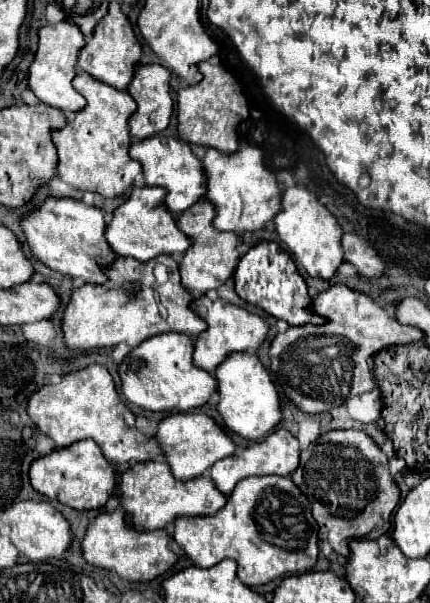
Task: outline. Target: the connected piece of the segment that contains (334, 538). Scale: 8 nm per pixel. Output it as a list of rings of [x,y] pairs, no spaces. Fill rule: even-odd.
[[[331,430],[331,432],[323,434],[323,436],[319,436],[315,442],[309,444],[307,450],[301,452],[301,464],[299,464],[299,468],[291,474],[291,478],[293,478],[295,486],[299,486],[299,490],[303,490],[303,494],[307,494],[307,498],[309,498],[309,502],[311,502],[311,514],[313,514],[313,518],[315,518],[317,524],[319,524],[319,538],[321,538],[321,540],[327,540],[327,542],[331,544],[331,548],[333,548],[337,554],[341,554],[341,556],[347,556],[347,554],[349,554],[349,542],[351,542],[351,540],[361,540],[361,538],[365,538],[369,532],[373,532],[375,528],[377,528],[377,536],[383,534],[383,532],[387,532],[387,530],[389,530],[389,516],[391,516],[391,512],[395,510],[395,506],[399,504],[399,488],[397,488],[397,484],[393,482],[393,478],[391,478],[391,482],[389,482],[387,456],[377,448],[377,444],[375,444],[363,430]]]

